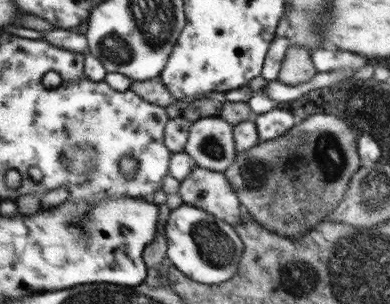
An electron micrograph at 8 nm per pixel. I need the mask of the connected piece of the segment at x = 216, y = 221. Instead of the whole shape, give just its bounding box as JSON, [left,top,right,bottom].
[164,203,244,285]

